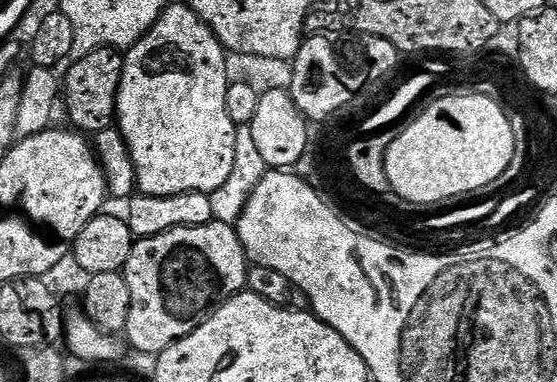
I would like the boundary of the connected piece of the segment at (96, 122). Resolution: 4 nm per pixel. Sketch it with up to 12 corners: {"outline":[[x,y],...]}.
{"outline":[[98,48],[66,69],[67,116],[80,133],[116,123],[124,53]]}

